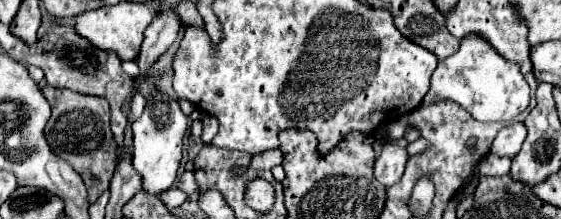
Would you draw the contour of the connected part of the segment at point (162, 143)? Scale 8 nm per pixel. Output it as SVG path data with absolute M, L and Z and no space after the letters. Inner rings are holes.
M155 89L147 97L145 113L133 123L133 165L143 175L143 189L151 195L159 195L169 189L177 179L177 169L181 161L183 135L187 131L187 115L181 111L175 97Z

